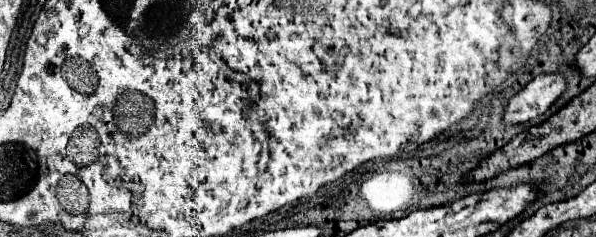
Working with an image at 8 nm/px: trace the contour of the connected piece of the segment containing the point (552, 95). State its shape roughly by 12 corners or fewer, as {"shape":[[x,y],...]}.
{"shape":[[560,73],[538,75],[510,99],[508,123],[546,113],[564,91]]}

